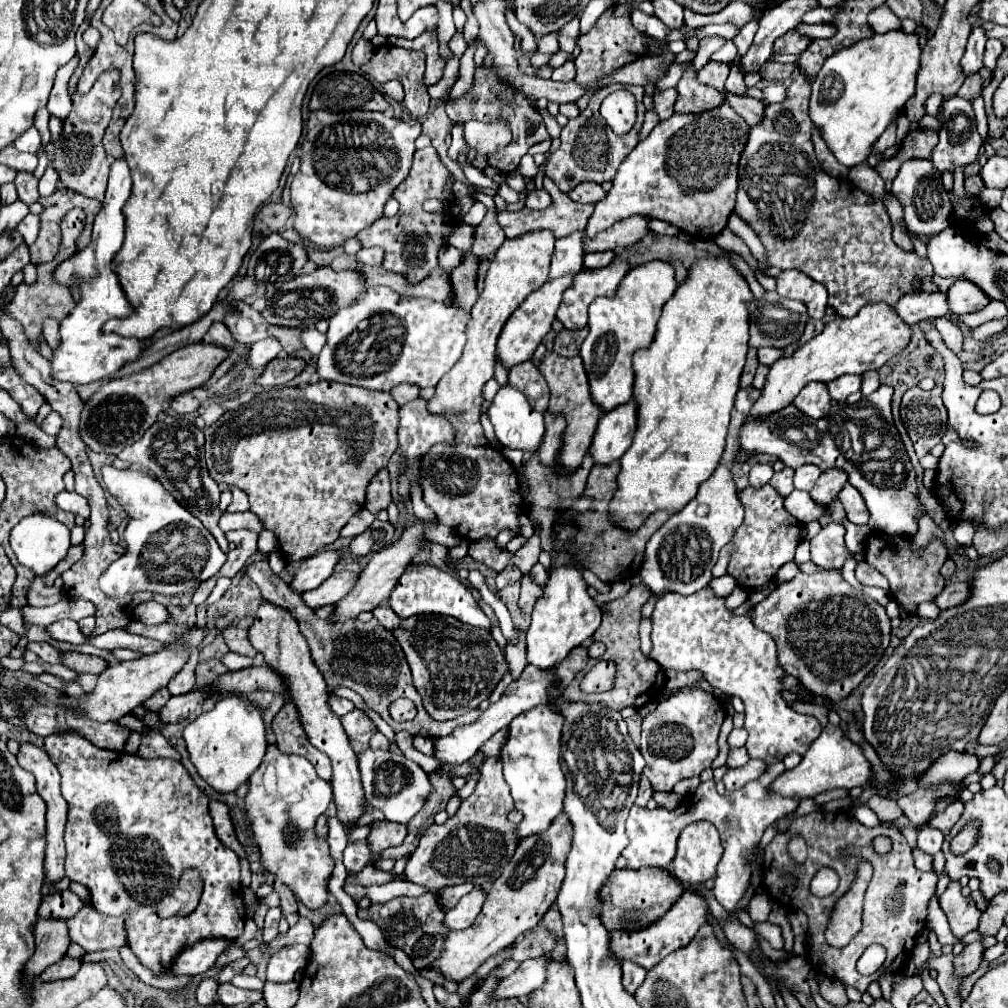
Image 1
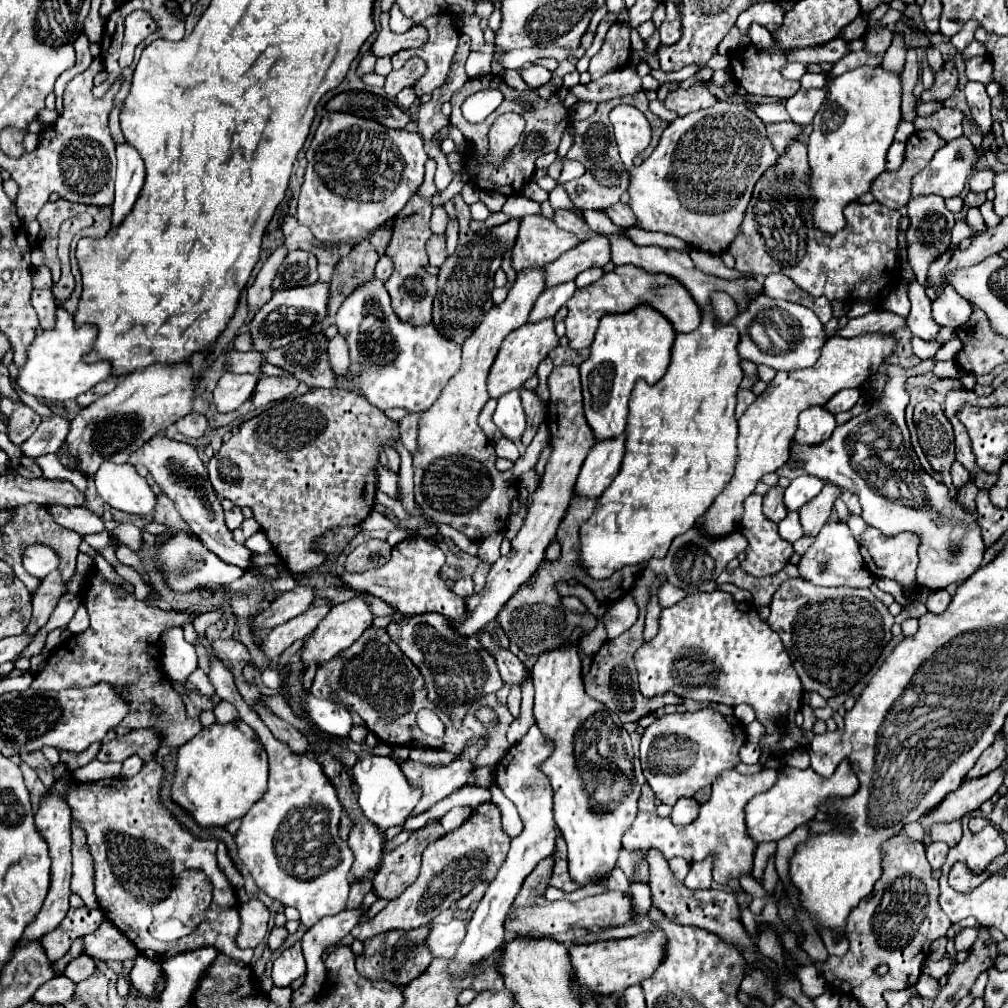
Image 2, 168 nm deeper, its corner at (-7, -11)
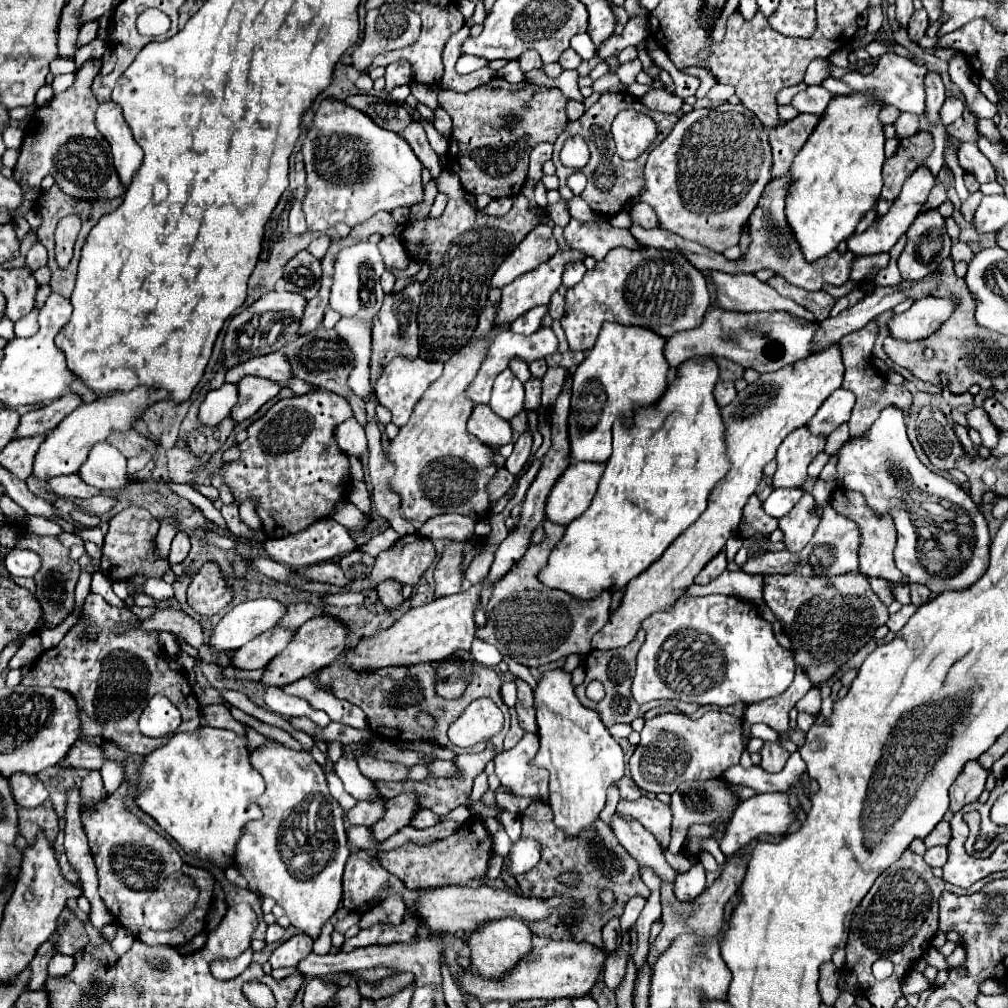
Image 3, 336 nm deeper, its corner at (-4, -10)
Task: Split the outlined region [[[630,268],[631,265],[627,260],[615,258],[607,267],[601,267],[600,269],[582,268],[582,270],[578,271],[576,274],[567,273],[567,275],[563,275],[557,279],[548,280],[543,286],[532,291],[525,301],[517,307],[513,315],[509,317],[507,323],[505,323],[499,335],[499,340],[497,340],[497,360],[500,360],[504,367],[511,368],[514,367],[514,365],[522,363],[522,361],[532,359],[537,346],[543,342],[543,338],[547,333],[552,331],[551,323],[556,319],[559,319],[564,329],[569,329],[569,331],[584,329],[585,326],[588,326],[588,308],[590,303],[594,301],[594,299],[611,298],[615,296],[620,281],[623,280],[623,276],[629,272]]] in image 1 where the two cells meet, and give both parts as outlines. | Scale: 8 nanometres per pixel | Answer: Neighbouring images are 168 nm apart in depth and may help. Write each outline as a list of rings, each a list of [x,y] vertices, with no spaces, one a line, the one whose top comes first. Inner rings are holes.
[[[615,258],[607,267],[582,268],[575,274],[573,284],[564,291],[556,319],[564,329],[576,331],[588,326],[588,308],[594,299],[615,296],[620,281],[629,272],[627,260]]]
[[[567,273],[557,279],[548,280],[543,286],[527,296],[525,301],[517,307],[513,315],[505,323],[497,340],[497,360],[506,368],[514,367],[533,358],[537,346],[543,342],[543,338],[552,331],[551,323],[556,320],[559,305],[561,305],[564,291],[573,284],[575,274]]]

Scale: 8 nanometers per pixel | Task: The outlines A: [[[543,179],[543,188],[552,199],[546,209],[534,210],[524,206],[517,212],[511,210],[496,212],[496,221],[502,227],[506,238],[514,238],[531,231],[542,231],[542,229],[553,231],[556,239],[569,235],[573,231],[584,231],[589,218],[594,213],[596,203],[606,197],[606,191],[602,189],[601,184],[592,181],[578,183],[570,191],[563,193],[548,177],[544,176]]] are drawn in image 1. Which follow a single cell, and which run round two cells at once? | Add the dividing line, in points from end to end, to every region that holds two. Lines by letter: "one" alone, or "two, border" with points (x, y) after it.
A: two, border (566, 193), (576, 202), (595, 204)

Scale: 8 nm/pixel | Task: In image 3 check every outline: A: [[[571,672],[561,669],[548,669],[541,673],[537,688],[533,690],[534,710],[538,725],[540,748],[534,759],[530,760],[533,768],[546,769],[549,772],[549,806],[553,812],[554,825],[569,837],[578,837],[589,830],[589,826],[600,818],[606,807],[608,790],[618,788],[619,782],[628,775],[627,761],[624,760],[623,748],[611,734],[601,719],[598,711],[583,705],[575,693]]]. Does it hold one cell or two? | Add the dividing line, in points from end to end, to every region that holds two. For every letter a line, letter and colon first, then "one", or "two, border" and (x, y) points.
A: one

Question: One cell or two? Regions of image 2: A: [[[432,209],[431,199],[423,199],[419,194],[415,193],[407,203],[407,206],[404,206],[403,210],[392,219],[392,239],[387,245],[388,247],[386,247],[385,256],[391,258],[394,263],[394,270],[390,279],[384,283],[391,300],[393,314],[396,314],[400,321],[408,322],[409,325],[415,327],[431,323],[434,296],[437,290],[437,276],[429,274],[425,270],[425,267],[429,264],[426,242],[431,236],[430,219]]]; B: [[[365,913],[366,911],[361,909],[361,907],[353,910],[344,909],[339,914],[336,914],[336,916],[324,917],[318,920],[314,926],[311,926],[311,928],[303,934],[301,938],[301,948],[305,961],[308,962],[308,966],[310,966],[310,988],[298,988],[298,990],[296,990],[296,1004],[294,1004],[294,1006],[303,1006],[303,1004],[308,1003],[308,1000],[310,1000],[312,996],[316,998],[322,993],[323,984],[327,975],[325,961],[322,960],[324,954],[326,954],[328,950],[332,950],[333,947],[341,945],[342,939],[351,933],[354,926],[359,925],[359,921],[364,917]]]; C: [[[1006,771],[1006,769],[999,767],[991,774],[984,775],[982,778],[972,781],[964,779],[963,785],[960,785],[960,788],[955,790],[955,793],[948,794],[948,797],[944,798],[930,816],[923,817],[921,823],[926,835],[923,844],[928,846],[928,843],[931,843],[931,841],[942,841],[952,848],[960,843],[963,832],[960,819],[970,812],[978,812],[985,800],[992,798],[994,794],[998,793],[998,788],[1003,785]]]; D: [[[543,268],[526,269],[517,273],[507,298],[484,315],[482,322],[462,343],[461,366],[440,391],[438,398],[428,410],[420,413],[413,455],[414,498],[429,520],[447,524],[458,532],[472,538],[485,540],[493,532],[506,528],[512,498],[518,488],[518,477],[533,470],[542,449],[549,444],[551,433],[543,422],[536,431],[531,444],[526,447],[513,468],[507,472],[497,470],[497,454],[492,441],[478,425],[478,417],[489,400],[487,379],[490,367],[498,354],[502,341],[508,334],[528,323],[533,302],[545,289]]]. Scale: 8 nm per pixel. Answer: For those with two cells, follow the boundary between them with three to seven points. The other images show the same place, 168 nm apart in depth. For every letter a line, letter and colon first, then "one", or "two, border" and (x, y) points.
A: one
B: one
C: two, border (959, 821), (955, 819), (952, 821), (935, 822), (929, 828), (927, 835), (931, 840)
D: one

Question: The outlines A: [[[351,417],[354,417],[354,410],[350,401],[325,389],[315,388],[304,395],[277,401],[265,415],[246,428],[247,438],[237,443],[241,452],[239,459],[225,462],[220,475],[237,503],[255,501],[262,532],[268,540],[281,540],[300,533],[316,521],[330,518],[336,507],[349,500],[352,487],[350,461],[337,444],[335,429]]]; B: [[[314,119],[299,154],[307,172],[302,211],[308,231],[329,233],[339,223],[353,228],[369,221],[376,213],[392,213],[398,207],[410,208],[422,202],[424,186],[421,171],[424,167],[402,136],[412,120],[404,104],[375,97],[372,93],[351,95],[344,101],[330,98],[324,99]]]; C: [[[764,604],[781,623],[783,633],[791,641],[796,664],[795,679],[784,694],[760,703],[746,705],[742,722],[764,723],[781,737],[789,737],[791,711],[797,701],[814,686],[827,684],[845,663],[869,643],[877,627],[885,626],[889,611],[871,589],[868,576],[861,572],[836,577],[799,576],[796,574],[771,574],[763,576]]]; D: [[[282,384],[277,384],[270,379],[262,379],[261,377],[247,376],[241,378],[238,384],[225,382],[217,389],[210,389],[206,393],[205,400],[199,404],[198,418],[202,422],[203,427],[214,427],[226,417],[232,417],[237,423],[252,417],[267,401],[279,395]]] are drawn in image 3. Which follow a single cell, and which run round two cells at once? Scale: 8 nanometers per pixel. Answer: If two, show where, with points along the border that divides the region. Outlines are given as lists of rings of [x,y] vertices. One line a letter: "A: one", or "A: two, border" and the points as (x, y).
A: one
B: two, border (343, 102), (361, 110), (382, 128), (401, 134)
C: two, border (796, 666), (803, 671), (814, 685)
D: two, border (238, 384), (237, 401), (232, 407), (230, 415)

